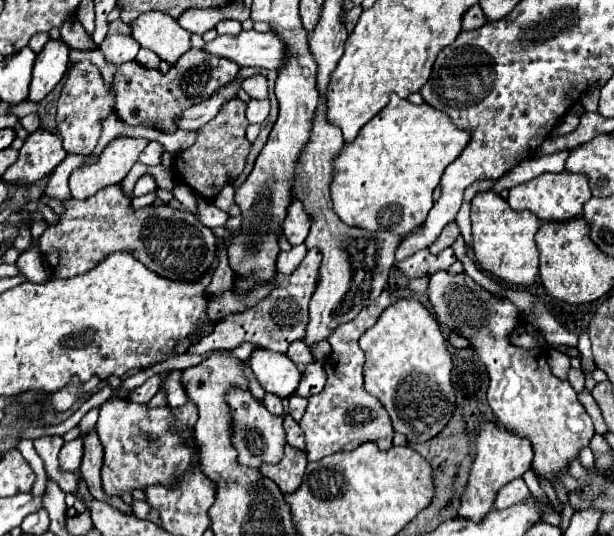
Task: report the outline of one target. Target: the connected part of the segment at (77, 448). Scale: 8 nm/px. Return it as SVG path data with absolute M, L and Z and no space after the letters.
M81 438L63 444L61 454L59 454L59 462L61 462L63 470L69 470L69 472L79 470L81 458L83 458L83 440Z

